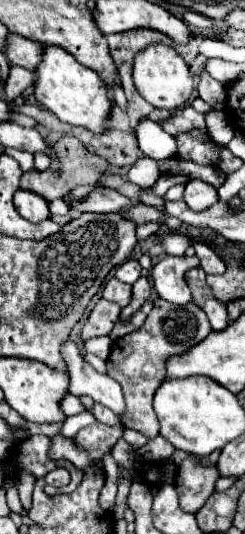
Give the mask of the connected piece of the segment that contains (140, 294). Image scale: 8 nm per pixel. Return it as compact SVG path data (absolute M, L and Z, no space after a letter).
M140 277L134 285L132 285L132 301L130 305L126 305L122 309L122 315L120 319L128 319L132 313L136 313L148 299L150 299L150 293L152 293L152 287L150 287L150 281L146 277Z

